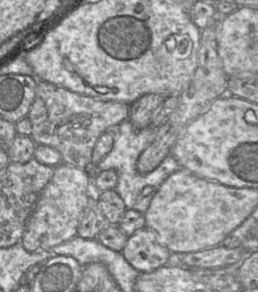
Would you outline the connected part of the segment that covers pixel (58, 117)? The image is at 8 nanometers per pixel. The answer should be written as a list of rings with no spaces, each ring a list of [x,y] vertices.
[[[38,81],[36,96],[27,117],[32,124],[31,138],[36,145],[47,145],[60,152],[62,162],[90,172],[94,146],[108,128],[128,119],[130,105],[103,101],[55,84]]]

